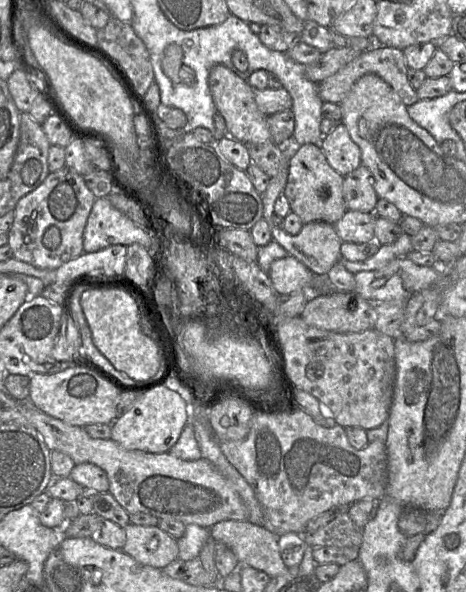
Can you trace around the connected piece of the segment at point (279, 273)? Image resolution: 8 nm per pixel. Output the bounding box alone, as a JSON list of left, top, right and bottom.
[268,255,315,295]

